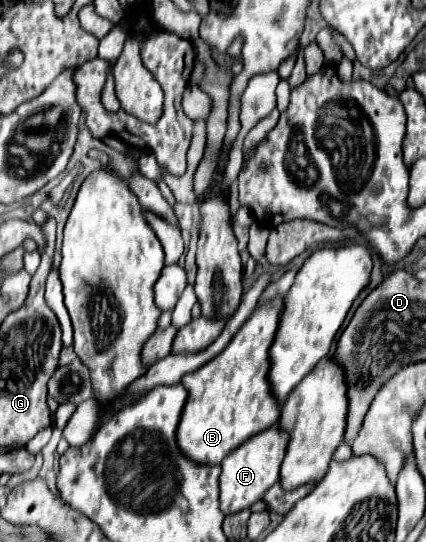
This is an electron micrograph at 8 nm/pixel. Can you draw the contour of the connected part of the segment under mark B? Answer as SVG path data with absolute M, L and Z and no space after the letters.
M282 298L258 306L216 358L182 378L188 400L176 430L176 442L188 460L218 466L248 438L278 422L280 406L268 390L268 346L272 344L280 310Z

